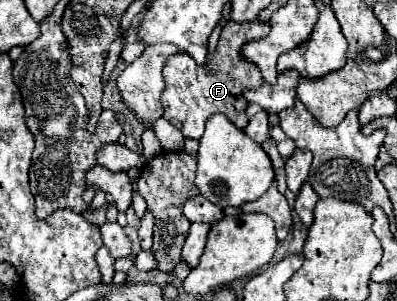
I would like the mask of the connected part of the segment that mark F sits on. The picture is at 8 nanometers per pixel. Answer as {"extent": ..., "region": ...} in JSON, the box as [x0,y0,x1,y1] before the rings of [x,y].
{"extent":[161,20,269,140],"region":[[[261,20],[237,24],[227,22],[223,26],[223,32],[219,36],[219,44],[215,48],[215,54],[209,58],[205,66],[197,66],[187,54],[173,54],[167,58],[163,66],[163,78],[165,78],[165,90],[161,94],[163,104],[163,118],[171,124],[177,124],[183,136],[199,140],[205,130],[205,122],[211,114],[223,112],[237,128],[247,126],[247,100],[243,92],[253,86],[261,86],[263,76],[261,70],[255,68],[253,62],[245,60],[241,56],[241,48],[245,42],[255,38],[265,38],[269,34],[269,26]]]}

